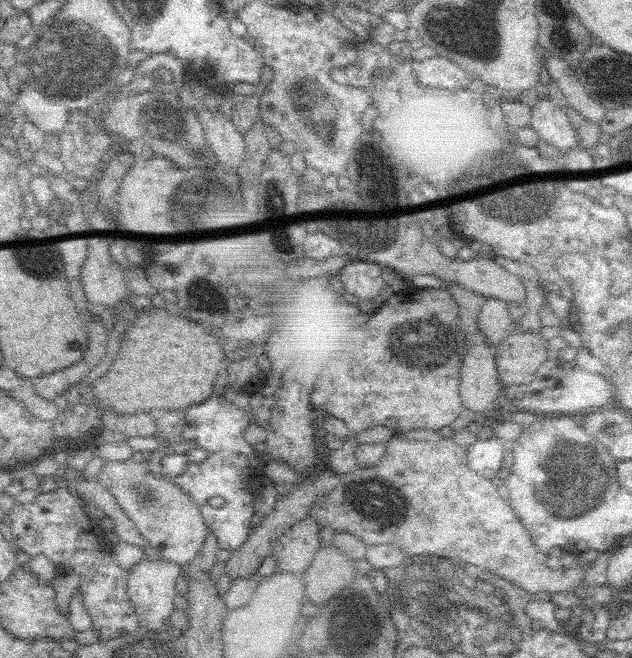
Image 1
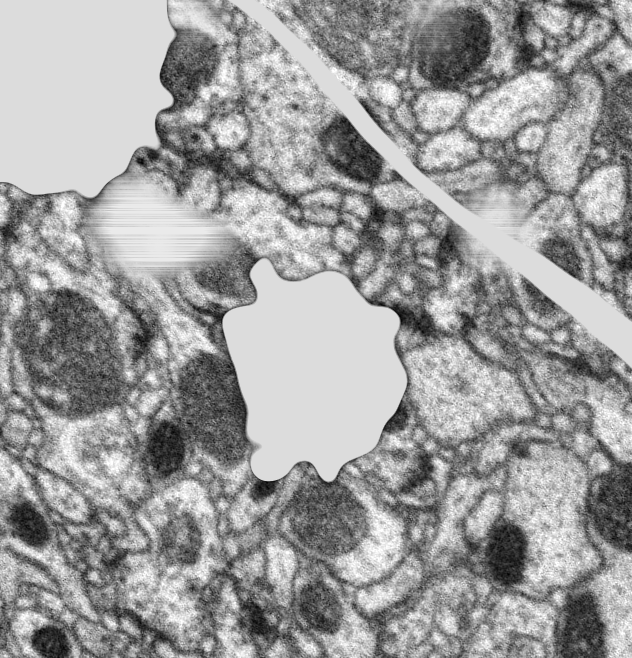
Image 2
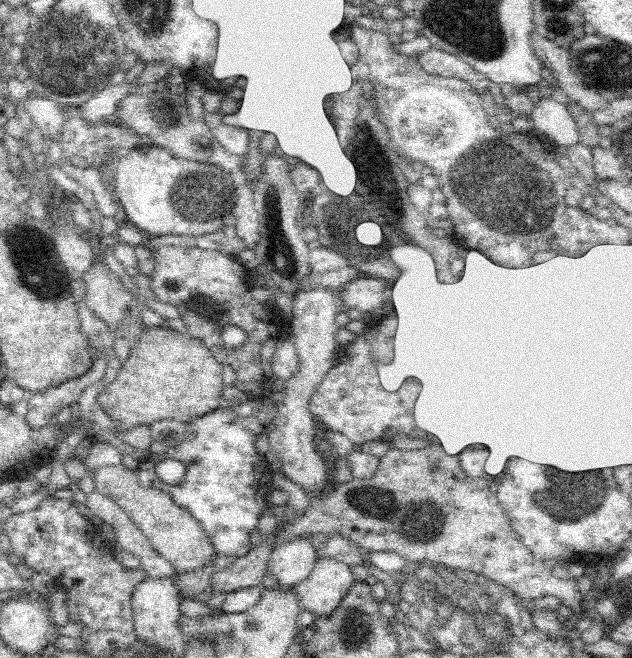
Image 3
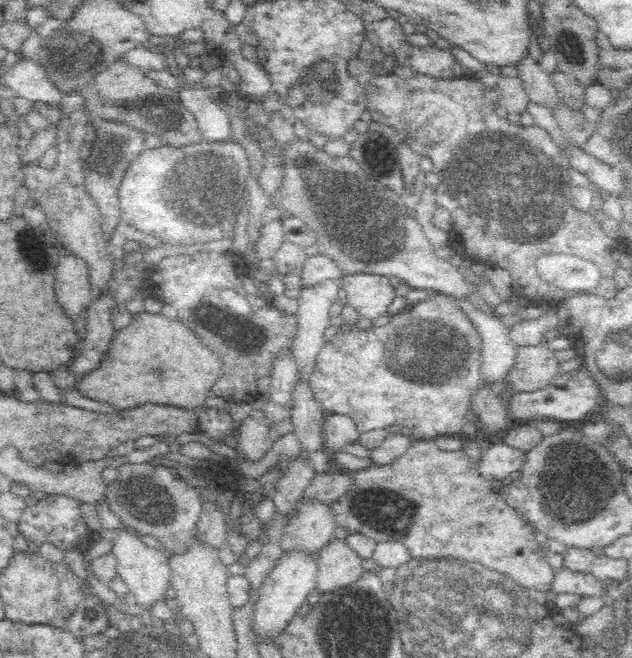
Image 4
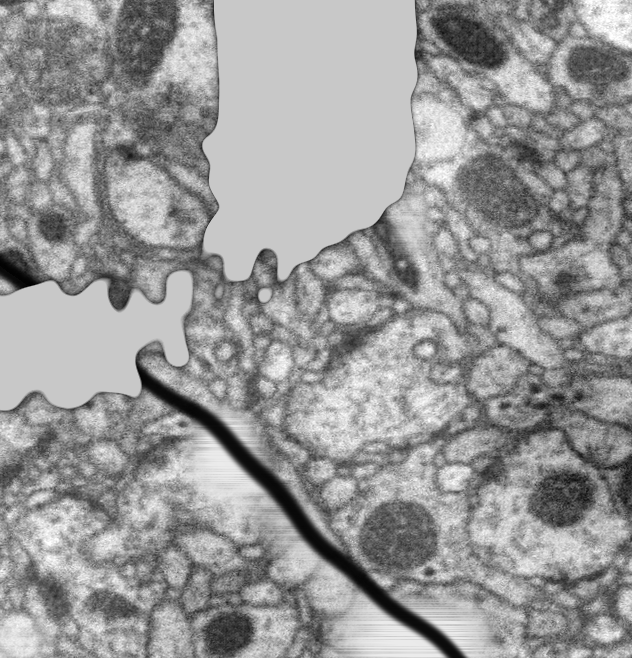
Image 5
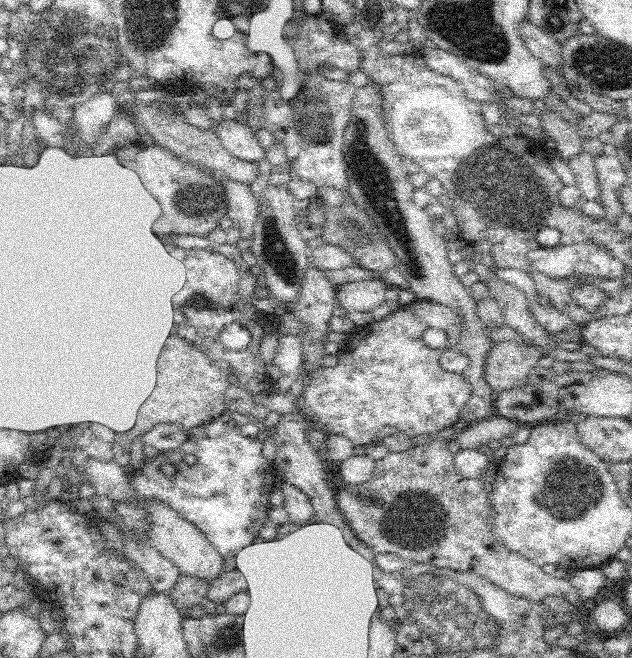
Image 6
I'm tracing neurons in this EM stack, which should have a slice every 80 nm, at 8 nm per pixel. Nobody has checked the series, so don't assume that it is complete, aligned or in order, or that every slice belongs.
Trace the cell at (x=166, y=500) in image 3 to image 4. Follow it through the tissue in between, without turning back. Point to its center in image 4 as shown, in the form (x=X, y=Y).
(x=147, y=497)

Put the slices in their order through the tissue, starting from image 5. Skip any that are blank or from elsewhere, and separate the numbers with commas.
5, 6, 3, 1, 2, 4

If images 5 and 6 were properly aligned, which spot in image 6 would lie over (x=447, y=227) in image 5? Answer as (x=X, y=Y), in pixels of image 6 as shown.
(x=451, y=222)

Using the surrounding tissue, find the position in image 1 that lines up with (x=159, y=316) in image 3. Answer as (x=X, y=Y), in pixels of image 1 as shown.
(x=157, y=302)

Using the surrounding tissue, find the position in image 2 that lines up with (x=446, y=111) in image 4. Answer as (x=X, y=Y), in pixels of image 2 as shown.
(x=80, y=453)

